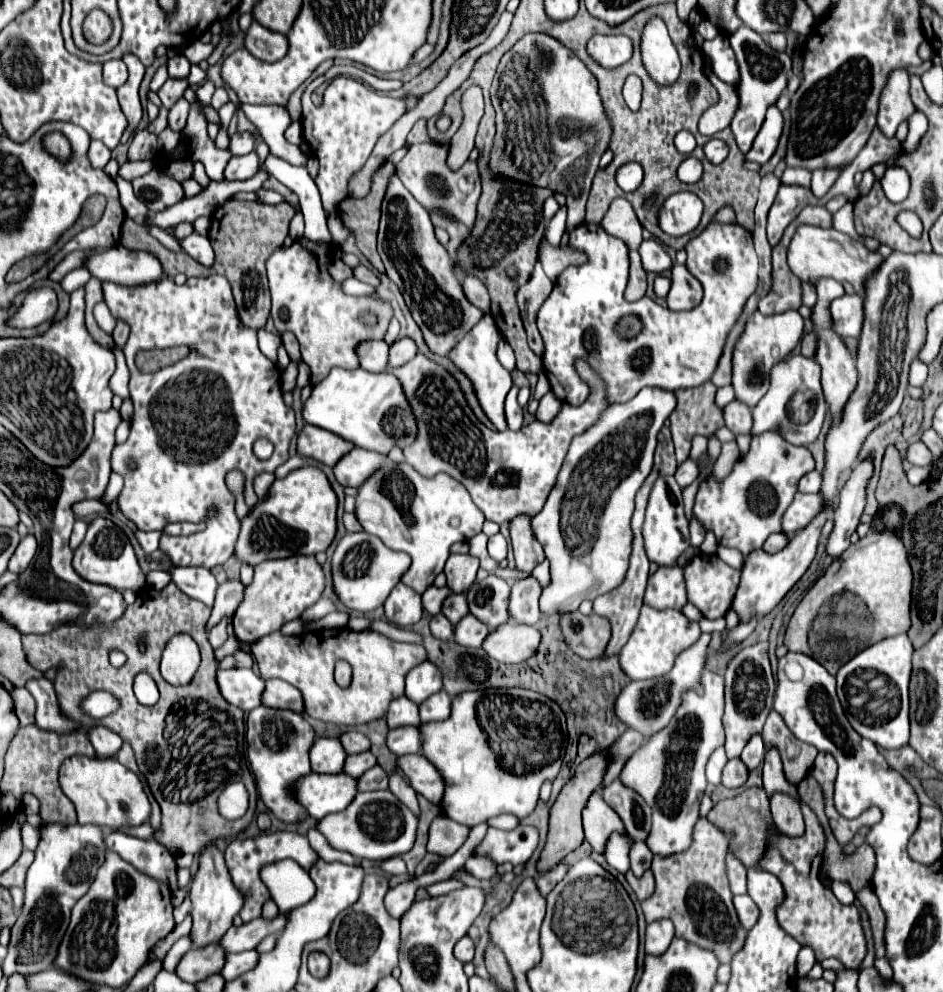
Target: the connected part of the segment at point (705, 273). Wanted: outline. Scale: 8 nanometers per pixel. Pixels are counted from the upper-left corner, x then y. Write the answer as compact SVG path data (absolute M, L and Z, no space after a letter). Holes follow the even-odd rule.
M710 222L698 236L694 236L686 244L686 254L688 254L686 268L704 286L702 302L696 308L686 310L686 312L670 312L668 308L658 306L648 296L640 298L638 302L624 300L624 288L628 282L628 246L620 238L606 234L602 226L580 224L578 228L572 230L570 244L574 248L584 250L588 254L588 262L582 266L568 266L558 276L554 290L542 304L542 308L538 312L538 320L536 320L540 336L544 340L542 364L546 368L546 376L550 380L552 392L558 400L568 402L572 406L580 406L590 396L588 382L584 382L574 368L576 360L586 360L592 366L592 370L596 370L596 374L608 386L608 402L610 404L628 402L644 386L656 386L662 390L678 390L678 388L694 388L694 386L700 386L702 382L710 380L710 374L714 374L714 366L718 364L718 358L722 354L722 348L724 348L730 328L734 326L736 318L740 316L742 306L748 300L748 296L758 286L758 258L756 258L754 244L752 244L748 230L744 230L738 224ZM718 260L724 260L726 266L718 268L718 264L716 264ZM626 312L638 314L644 322L642 334L638 334L638 338L634 338L634 340L622 340L614 332L614 324Z

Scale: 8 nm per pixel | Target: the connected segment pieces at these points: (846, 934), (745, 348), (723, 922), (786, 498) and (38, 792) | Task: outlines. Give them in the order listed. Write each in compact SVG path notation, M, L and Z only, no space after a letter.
M778 750L766 752L762 780L764 780L764 790L768 796L772 796L776 792L784 792L784 794L790 794L792 798L796 798L802 806L802 814L806 820L806 832L802 838L782 836L778 830L772 828L770 830L772 844L766 846L766 854L762 856L762 860L758 864L758 868L776 874L784 886L786 898L776 908L776 918L778 918L780 928L784 928L802 946L810 946L818 962L826 960L826 958L838 958L844 962L846 968L858 968L866 954L866 938L862 932L860 914L858 914L856 906L840 904L836 900L836 896L828 888L822 886L820 874L818 874L820 866L814 864L814 856L822 856L824 846L826 846L826 834L824 834L824 828L822 828L818 816L800 800L796 786L786 780Z
M756 310L740 334L734 352L732 352L732 388L736 394L736 400L744 402L746 406L754 408L758 400L768 390L768 378L774 364L784 360L800 342L803 336L804 320L796 310L788 310L774 316L764 316L760 310Z
M700 818L694 826L688 850L672 854L670 858L654 856L652 872L656 878L656 892L642 902L642 912L648 924L660 918L672 920L678 938L686 938L696 946L712 950L720 964L728 964L732 954L736 954L746 940L746 930L738 926L724 868L724 858L730 848L728 842L730 838L726 838L722 830L714 828L706 818Z
M774 432L758 434L752 436L748 454L736 460L726 478L716 480L714 476L708 476L700 482L694 500L694 516L704 530L714 532L720 546L736 548L748 556L752 550L760 548L770 534L782 532L780 518L790 506L796 490L818 492L820 484L822 474L814 470L814 458L808 448L794 446Z
M32 724L32 726L20 726L18 734L14 736L14 740L10 742L10 748L6 752L6 770L4 770L4 778L2 778L2 804L18 804L18 810L20 810L22 794L28 790L28 792L32 792L40 800L40 816L42 816L42 820L46 820L46 822L74 824L76 822L74 804L64 796L62 788L58 786L58 764L62 764L66 758L70 758L74 754L96 756L94 748L88 744L88 738L86 738L84 732L62 736L62 734L54 734L54 732L42 732L42 730L38 730L36 724Z

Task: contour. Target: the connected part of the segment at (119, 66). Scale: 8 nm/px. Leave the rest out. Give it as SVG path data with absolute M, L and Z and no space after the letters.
M110 60L104 64L104 82L110 84L112 88L122 86L126 78L128 78L128 68L122 60Z

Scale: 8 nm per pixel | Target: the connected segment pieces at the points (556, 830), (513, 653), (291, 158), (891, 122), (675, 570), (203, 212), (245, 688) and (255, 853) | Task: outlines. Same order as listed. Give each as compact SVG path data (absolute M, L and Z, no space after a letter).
M594 754L590 758L586 758L574 772L574 776L566 782L566 786L562 788L562 792L558 794L556 802L552 804L550 808L550 818L548 818L548 840L546 840L546 846L536 862L536 870L540 874L548 872L550 868L554 868L564 856L568 856L572 850L576 850L582 840L584 840L584 834L582 834L582 822L580 822L580 812L582 812L582 806L586 806L586 798L590 798L590 794L598 788L602 788L602 776L604 776L604 770L606 770L606 754Z
M506 622L486 636L482 648L490 658L498 662L518 664L538 650L538 642L540 642L538 628Z
M226 102L220 108L220 132L227 135L229 123L234 110L242 110L246 118L256 126L262 140L268 144L270 154L294 164L294 166L306 166L306 156L302 150L294 144L288 144L284 140L284 130L290 124L290 116L284 106L250 106L250 104L236 104Z
M892 70L880 94L876 126L886 138L894 138L898 124L908 120L912 112L914 112L914 104L910 102L910 94L908 94L908 72Z
M662 566L648 576L644 602L652 608L676 608L680 610L686 600L686 586L680 566Z
M263 168L254 177L245 181L210 180L208 188L192 198L184 198L182 202L170 206L164 212L152 214L150 224L156 224L160 228L170 228L180 222L194 222L196 218L204 216L208 218L218 206L222 206L226 200L230 200L236 192L254 192L259 190L269 173Z
M218 668L216 684L220 688L222 698L244 712L250 712L260 704L264 682L250 668Z
M270 832L270 834L258 834L254 838L246 838L246 840L232 840L226 848L226 862L228 862L228 870L232 874L234 884L246 894L246 906L240 912L240 918L244 922L250 922L254 918L258 918L262 914L262 906L264 902L270 898L270 892L266 888L266 884L260 880L260 870L266 864L284 860L284 858L292 858L296 860L304 870L310 870L316 862L318 862L318 854L310 848L308 838L298 834L298 832Z

